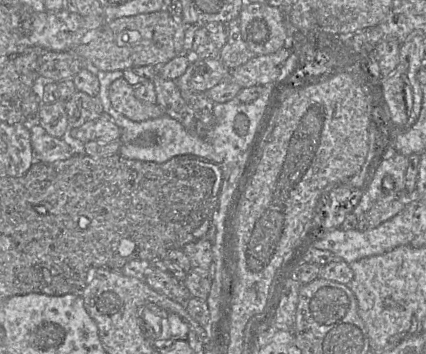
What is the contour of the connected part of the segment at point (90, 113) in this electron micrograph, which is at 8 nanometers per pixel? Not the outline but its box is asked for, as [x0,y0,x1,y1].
[65,91,103,130]

